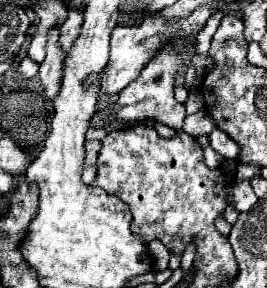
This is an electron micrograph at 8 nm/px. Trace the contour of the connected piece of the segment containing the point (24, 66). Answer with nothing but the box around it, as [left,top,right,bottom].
[17,56,39,78]

